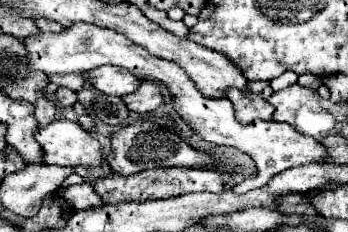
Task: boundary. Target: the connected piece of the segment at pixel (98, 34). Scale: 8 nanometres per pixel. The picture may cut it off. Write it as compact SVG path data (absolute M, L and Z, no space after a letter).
M76 23L68 27L62 33L40 33L36 37L24 39L24 45L28 49L28 59L30 59L30 69L44 71L46 75L50 73L84 73L90 69L96 69L100 65L116 65L132 71L138 79L142 81L158 81L162 83L170 97L176 113L184 119L184 123L204 141L210 141L214 145L230 145L246 155L250 155L258 167L258 177L254 181L242 181L240 185L232 188L236 194L244 194L250 189L258 189L264 183L268 183L270 177L276 173L306 165L306 163L318 163L326 157L326 149L316 141L306 135L300 135L294 131L292 125L288 123L274 123L274 121L252 121L252 123L240 123L234 115L234 105L222 97L222 99L210 99L204 97L196 85L176 67L176 63L168 63L156 55L150 55L144 47L128 41L124 35L112 31L112 29L102 29L96 25L88 23Z

